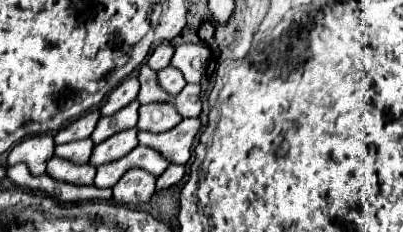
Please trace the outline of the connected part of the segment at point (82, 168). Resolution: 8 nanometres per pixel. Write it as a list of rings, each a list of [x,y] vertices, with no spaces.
[[[53,157],[47,163],[47,175],[53,175],[53,179],[61,179],[65,183],[89,185],[95,179],[95,169],[91,165],[75,165],[71,161]]]

